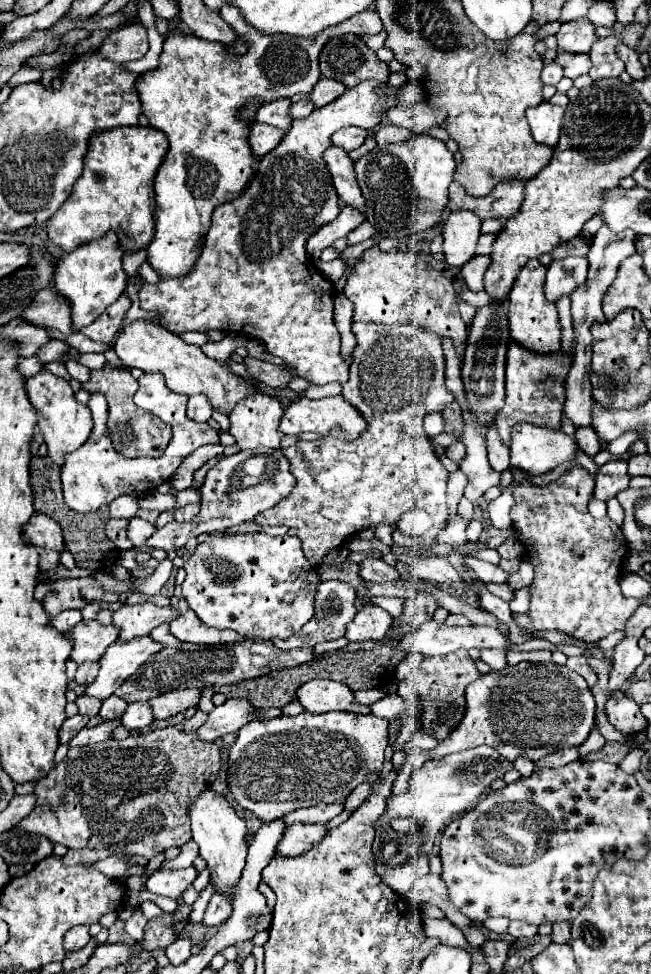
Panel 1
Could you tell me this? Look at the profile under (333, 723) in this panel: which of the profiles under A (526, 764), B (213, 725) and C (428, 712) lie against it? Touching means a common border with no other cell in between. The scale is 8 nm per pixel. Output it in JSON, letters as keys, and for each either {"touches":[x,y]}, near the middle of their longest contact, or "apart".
{"A":"apart","B":{"touches":[245,724]},"C":"apart"}

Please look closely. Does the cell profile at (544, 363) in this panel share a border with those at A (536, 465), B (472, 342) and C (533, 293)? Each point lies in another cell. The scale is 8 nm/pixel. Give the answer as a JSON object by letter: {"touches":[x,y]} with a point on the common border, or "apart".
{"A":{"touches":[533,424]},"B":{"touches":[504,381]},"C":{"touches":[532,350]}}

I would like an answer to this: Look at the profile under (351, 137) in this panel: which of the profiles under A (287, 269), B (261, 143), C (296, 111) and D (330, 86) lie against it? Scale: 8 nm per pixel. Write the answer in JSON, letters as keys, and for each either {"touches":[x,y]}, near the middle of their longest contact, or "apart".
{"A":{"touches":[345,127]},"B":"apart","C":"apart","D":"apart"}

